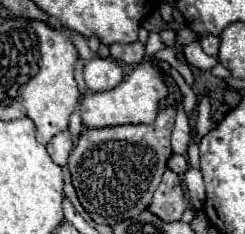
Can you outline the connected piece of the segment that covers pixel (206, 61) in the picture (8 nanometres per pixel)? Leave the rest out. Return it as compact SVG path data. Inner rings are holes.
M193 41L193 43L185 45L183 47L183 55L185 55L185 59L187 59L189 65L197 65L197 67L207 67L209 69L209 67L213 67L217 63L215 57L209 57L209 55L203 53L199 41Z

